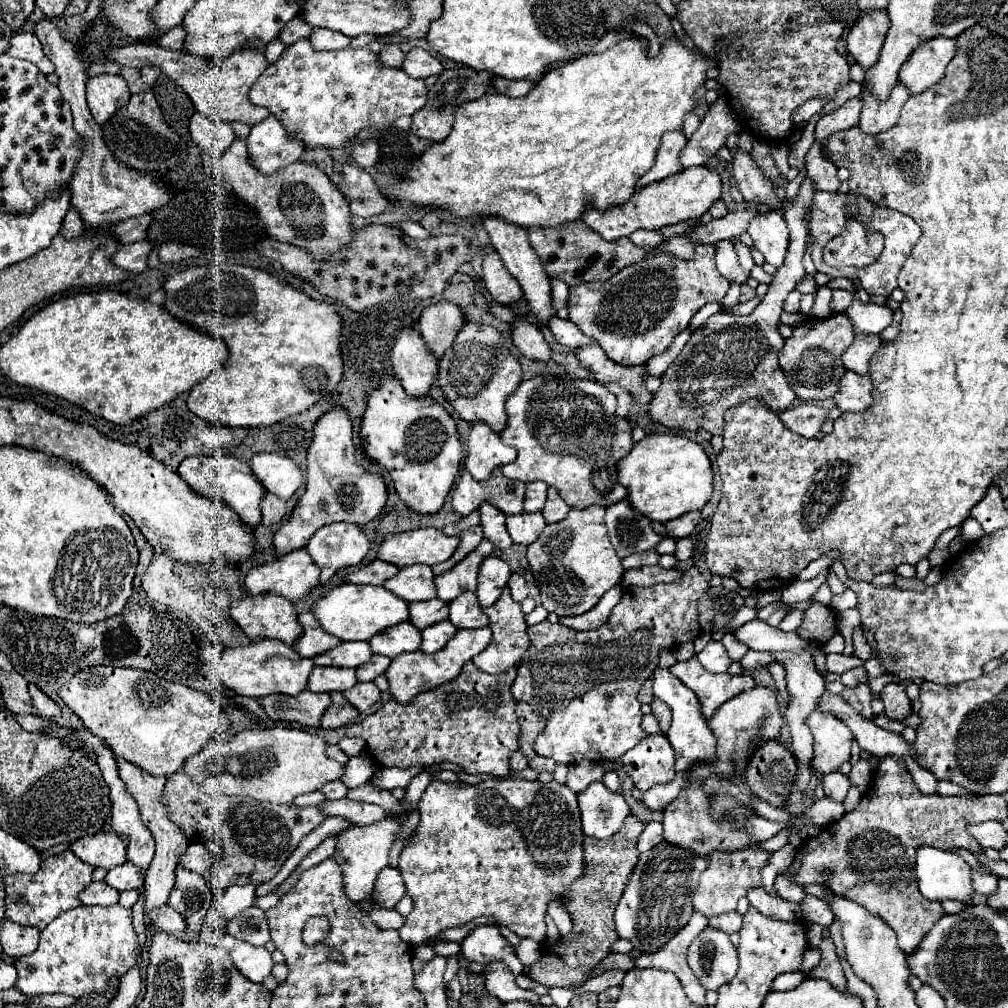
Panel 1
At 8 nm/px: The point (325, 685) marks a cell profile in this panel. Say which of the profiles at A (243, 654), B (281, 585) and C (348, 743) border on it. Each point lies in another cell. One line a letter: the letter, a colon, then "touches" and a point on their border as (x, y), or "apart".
A: touches (308, 677)
B: apart
C: apart

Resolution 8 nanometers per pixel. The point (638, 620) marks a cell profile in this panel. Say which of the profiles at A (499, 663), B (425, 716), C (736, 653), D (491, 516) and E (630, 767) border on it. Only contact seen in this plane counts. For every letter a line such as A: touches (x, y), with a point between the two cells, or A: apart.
A: touches (527, 648)
B: touches (511, 686)
C: apart
D: apart
E: touches (632, 747)

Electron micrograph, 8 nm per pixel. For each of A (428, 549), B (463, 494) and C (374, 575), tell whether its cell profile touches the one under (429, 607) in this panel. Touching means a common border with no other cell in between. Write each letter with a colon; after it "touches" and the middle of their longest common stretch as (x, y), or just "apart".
A: apart
B: apart
C: apart

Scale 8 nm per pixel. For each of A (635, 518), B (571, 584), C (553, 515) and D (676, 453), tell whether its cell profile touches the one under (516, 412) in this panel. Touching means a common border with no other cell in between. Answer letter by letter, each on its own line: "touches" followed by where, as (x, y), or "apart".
A: touches (616, 502)
B: touches (589, 505)
C: touches (561, 496)
D: touches (617, 472)

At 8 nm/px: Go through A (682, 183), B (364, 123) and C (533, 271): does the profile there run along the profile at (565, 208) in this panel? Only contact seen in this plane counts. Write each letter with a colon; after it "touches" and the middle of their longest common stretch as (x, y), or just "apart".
A: touches (607, 208)
B: touches (423, 106)
C: touches (506, 221)

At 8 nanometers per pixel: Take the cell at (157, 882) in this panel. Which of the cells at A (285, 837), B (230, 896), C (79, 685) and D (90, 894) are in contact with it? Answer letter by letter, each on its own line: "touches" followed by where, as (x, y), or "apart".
A: touches (168, 815)
B: apart
C: touches (139, 767)
D: apart

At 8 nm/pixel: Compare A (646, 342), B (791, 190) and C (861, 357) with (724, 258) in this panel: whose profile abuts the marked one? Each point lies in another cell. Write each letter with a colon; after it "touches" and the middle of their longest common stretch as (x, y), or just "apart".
A: touches (717, 268)
B: apart
C: apart

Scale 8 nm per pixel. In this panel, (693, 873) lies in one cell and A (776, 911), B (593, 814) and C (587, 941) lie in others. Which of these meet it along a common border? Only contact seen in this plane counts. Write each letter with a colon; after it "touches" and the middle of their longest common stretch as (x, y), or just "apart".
A: apart
B: apart
C: touches (620, 898)

